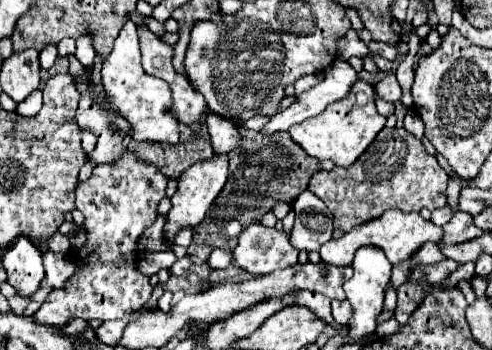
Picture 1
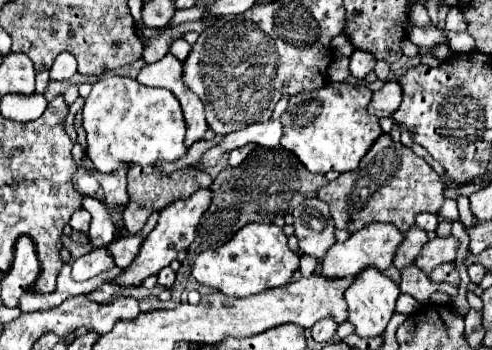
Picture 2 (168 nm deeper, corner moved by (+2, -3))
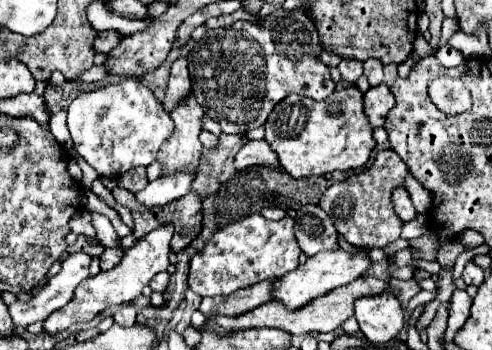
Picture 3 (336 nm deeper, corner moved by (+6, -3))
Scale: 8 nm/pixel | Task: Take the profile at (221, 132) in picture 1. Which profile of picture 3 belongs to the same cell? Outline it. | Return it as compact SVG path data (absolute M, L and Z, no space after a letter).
M251 140L235 156L237 170L245 170L249 166L277 168L279 160L277 160L277 154L271 150L271 146L265 140Z

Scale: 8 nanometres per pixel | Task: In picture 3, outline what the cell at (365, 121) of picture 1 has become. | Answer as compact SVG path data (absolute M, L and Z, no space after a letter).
M357 86L333 92L325 100L287 96L265 122L265 142L277 152L281 168L293 178L323 176L335 170L359 170L367 164L377 142L363 114L363 94Z

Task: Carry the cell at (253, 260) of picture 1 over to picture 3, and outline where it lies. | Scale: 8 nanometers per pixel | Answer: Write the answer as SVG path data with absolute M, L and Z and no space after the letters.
M251 214L243 220L227 224L211 236L201 252L193 256L189 270L189 288L201 298L229 296L235 290L253 286L263 280L279 278L289 270L295 270L299 266L301 248L295 240L293 226L295 220L291 216L285 216L279 222L271 222L261 214Z

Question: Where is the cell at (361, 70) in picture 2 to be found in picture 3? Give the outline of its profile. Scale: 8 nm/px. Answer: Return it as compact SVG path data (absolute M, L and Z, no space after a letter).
M341 60L341 64L337 68L339 68L343 80L349 84L355 84L357 78L363 74L363 64L357 60Z

